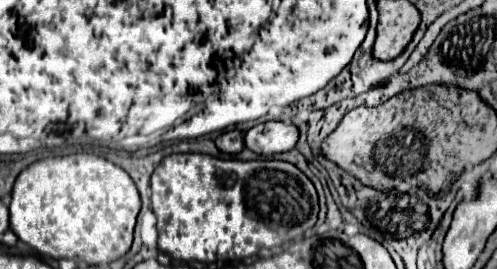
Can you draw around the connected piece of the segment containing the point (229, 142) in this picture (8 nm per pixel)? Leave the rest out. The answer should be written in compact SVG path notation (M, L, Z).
M228 130L216 138L216 146L224 154L238 154L244 148L242 134L238 130Z

